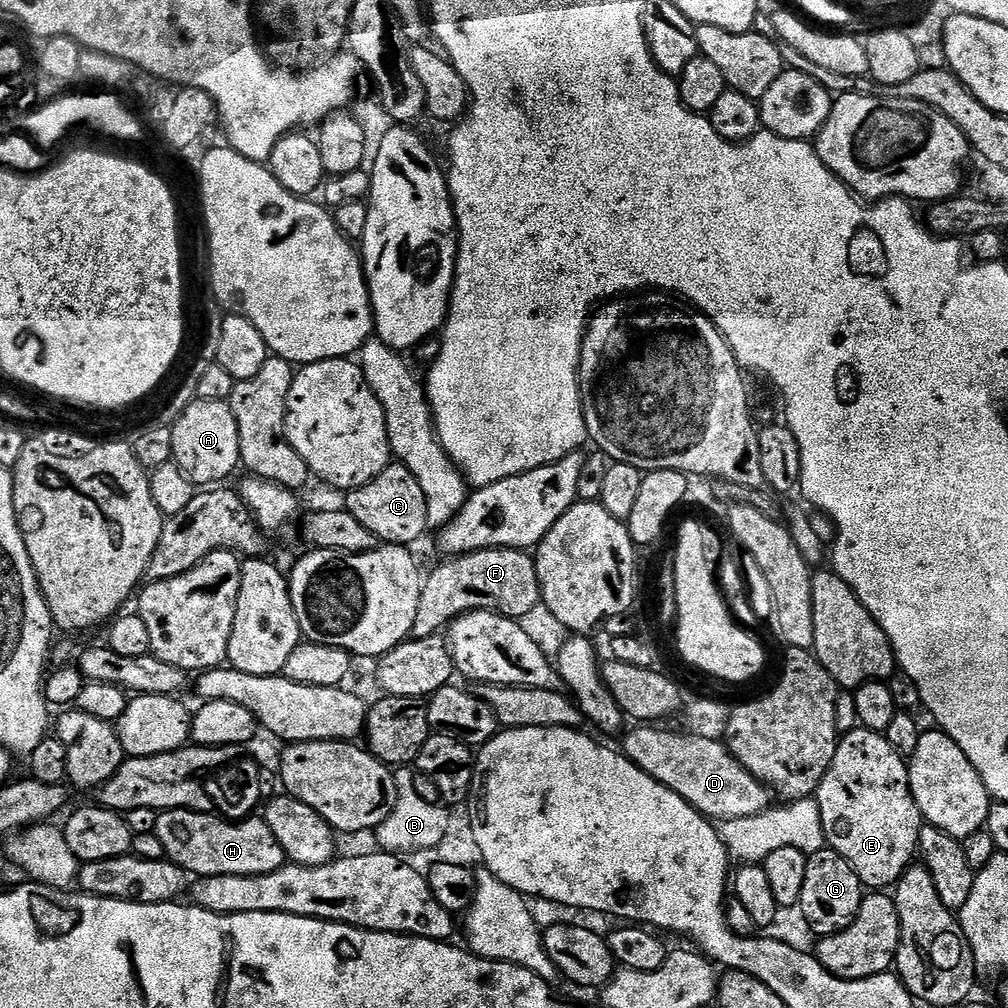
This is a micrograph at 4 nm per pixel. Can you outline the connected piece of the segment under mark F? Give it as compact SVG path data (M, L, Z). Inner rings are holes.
M487 548L453 556L423 577L411 639L443 633L453 620L466 612L493 609L503 616L519 618L542 603L536 561L518 548Z

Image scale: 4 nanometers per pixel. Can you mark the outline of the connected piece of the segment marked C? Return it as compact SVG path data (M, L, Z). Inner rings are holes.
M402 463L388 464L378 478L366 482L366 486L351 489L347 496L346 510L384 544L412 546L415 540L423 538L424 532L429 531L426 494L422 494L418 478L414 478L414 474L410 474L408 467Z

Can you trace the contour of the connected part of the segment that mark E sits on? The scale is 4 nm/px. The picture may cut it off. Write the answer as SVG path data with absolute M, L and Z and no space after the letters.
M857 726L852 732L843 733L839 737L836 745L834 762L830 766L830 770L826 770L822 782L816 790L814 799L818 802L818 810L822 810L822 830L826 830L826 838L828 839L827 847L833 848L838 854L842 854L842 858L846 858L846 862L850 862L850 866L858 874L860 883L864 885L865 889L888 890L897 884L902 878L904 871L909 868L913 863L914 857L917 855L920 846L922 817L918 806L914 802L914 794L910 790L910 778L908 777L908 765L905 757L900 756L898 750L894 750L894 746L890 746L890 742L885 738L883 732L875 732L869 728Z

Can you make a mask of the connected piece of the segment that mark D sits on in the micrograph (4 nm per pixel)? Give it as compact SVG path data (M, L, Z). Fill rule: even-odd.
M636 726L633 732L628 730L623 733L622 751L646 774L650 774L650 778L674 790L674 794L690 802L690 806L713 821L746 818L770 807L774 796L768 785L754 778L750 770L734 758L723 739L711 740L683 734L667 732L664 726Z

